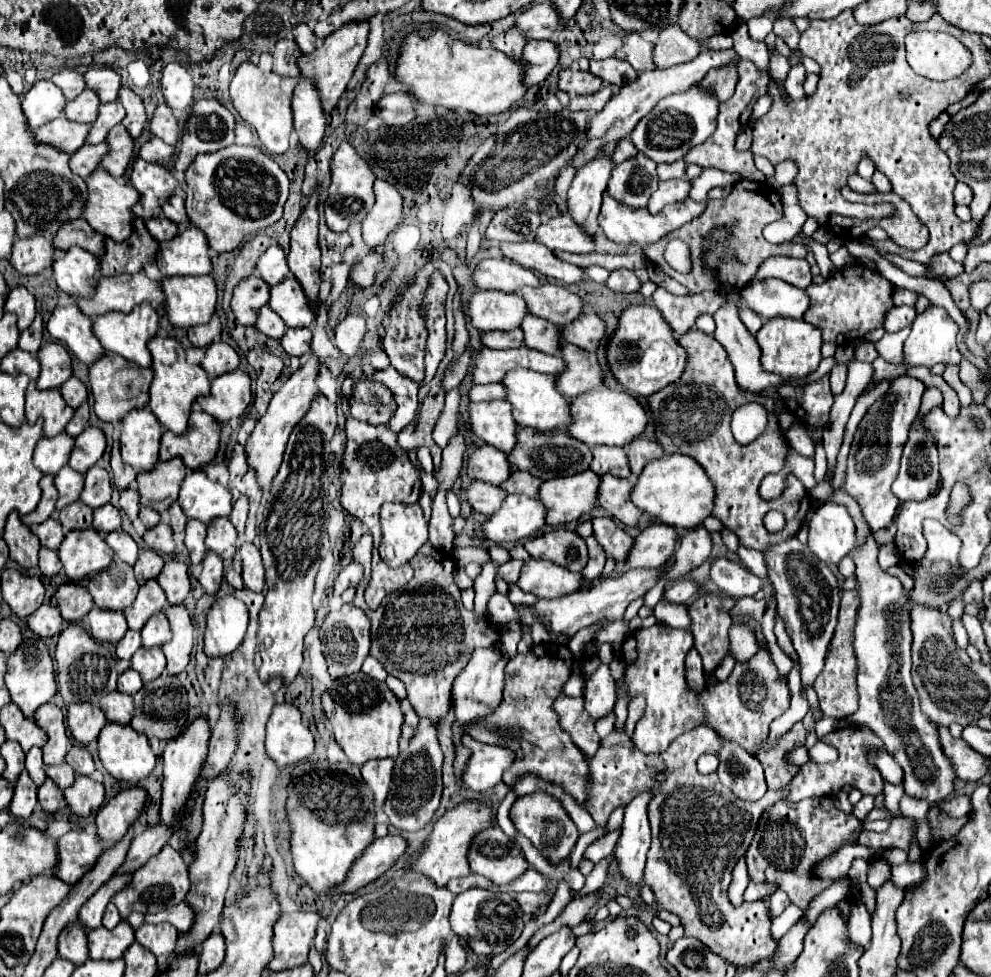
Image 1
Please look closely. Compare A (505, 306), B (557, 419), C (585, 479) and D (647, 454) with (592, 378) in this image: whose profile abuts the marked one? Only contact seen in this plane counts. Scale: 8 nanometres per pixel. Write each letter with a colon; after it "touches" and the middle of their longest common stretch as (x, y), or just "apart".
A: apart
B: touches (560, 391)
C: apart
D: apart

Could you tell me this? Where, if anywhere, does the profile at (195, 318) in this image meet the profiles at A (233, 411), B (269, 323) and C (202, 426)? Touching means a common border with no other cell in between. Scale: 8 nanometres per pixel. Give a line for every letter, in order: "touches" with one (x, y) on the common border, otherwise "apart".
A: apart
B: apart
C: apart

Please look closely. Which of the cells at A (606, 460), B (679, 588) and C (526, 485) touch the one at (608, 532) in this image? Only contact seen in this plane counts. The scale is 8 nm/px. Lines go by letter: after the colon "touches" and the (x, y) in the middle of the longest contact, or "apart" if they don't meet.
A: apart
B: apart
C: apart

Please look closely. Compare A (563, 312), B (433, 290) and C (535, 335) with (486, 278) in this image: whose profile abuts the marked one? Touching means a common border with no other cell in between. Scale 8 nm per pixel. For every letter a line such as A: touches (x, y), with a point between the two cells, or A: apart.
A: touches (530, 286)
B: apart
C: apart

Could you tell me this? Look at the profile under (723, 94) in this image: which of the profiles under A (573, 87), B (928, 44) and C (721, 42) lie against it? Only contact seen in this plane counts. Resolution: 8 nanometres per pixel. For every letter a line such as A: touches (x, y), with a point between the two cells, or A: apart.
A: apart
B: apart
C: apart

